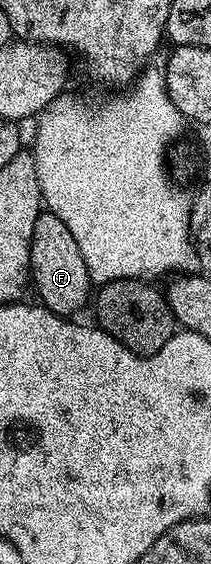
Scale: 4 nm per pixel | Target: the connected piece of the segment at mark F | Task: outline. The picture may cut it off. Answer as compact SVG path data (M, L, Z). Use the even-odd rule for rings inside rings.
M43 211L37 217L35 231L31 239L31 259L29 260L31 281L37 284L40 304L61 317L72 318L85 304L91 301L91 282L83 253L75 243L75 238L66 223L50 211Z

